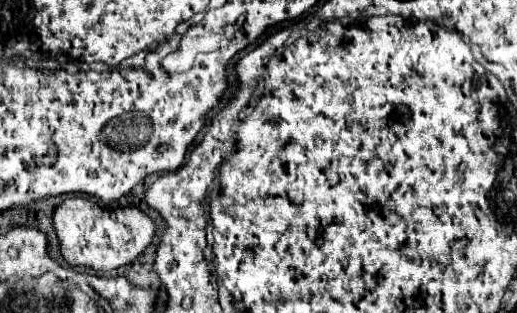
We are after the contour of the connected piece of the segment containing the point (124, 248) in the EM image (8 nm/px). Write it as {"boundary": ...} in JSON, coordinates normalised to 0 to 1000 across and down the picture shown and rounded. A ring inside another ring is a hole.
{"boundary":[[[132,633],[124,639],[108,671],[104,671],[104,735],[112,754],[112,786],[116,786],[116,812],[120,824],[135,843],[135,850],[166,850],[178,863],[224,863],[240,843],[251,843],[267,812],[279,805],[279,792],[294,773],[298,741],[302,741],[302,716],[267,665],[205,665],[193,658],[182,639],[166,639],[166,633]]]}

